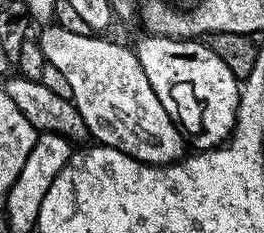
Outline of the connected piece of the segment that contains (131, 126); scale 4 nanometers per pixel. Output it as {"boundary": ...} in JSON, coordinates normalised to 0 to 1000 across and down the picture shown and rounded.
{"boundary":[[[186,99],[148,146],[155,215],[182,275],[223,288],[269,369],[277,455],[314,494],[337,588],[496,665],[564,708],[648,708],[708,657],[708,592],[670,532],[617,476],[587,373],[557,339],[557,305],[527,270],[515,223],[473,193],[409,176],[398,150],[284,150],[235,107]]]}

